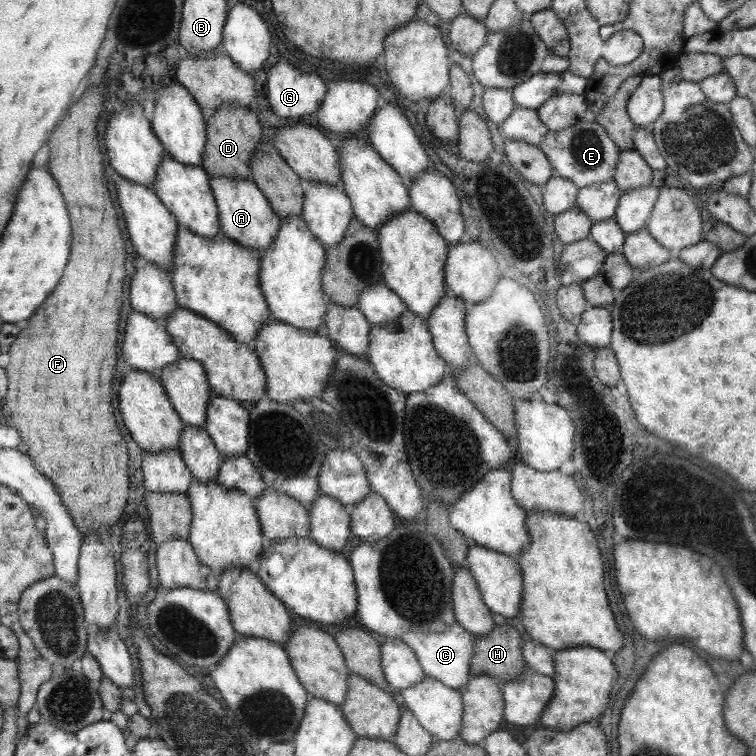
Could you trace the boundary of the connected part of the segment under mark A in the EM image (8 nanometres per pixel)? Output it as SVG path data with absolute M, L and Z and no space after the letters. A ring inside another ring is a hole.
M210 176L210 188L214 192L218 204L219 231L221 235L233 239L243 247L270 250L271 245L278 238L281 218L271 212L270 203L263 198L264 193L250 178L243 177L213 177Z

